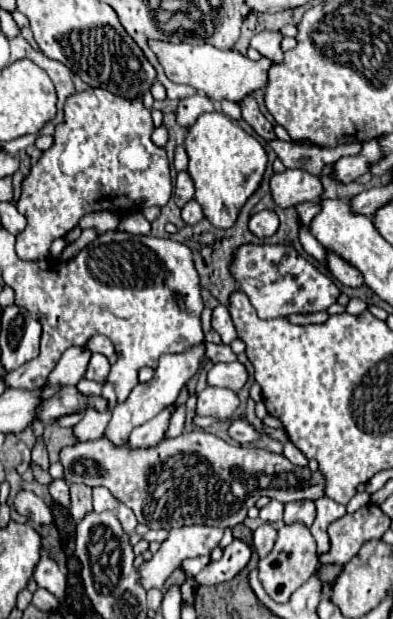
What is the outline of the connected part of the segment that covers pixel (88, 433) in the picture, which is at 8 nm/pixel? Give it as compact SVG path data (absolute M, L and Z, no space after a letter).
M87 410L83 420L75 426L75 436L79 440L97 440L103 436L107 422L111 418L111 410L107 414L95 414L95 410Z

